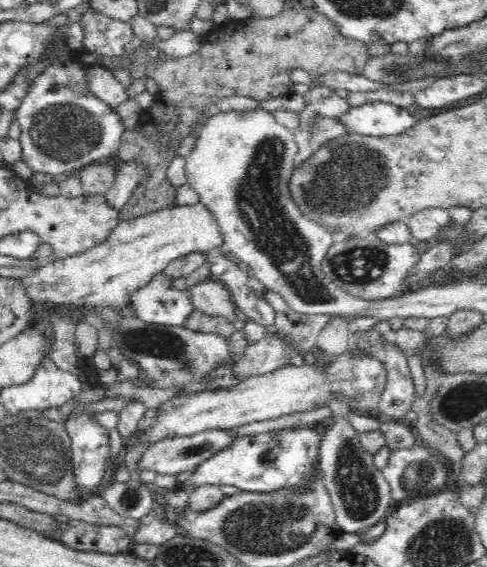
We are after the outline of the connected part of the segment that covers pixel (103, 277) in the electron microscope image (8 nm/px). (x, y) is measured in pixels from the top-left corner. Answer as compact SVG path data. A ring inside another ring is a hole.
M200 202L192 206L175 205L133 220L121 220L107 240L91 251L63 260L50 259L19 281L33 304L90 310L94 307L132 307L131 294L149 284L151 278L167 268L169 262L191 252L207 254L221 246L223 240L215 216L205 205Z

